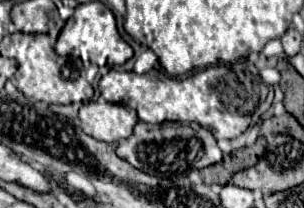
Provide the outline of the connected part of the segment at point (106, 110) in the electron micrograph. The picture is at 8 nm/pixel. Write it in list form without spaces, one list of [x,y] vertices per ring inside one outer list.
[[[103,97],[89,101],[81,106],[79,111],[81,129],[99,139],[99,141],[119,141],[131,135],[137,119],[137,113],[120,103],[107,103]]]

